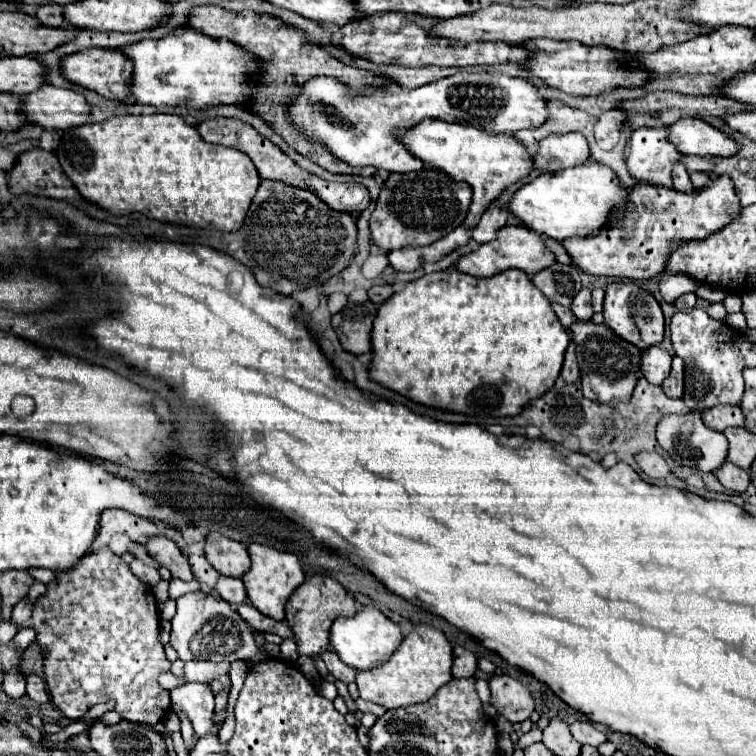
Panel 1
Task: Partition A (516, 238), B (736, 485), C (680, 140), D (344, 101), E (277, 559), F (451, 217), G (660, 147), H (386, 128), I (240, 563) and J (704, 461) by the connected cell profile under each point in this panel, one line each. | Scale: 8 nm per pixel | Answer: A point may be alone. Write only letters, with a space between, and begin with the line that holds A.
A
B
C
D H
E
F
G
I
J

